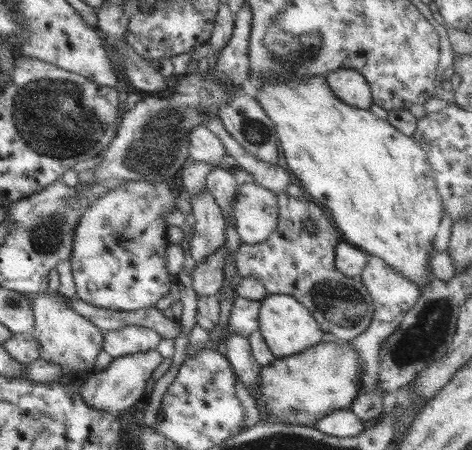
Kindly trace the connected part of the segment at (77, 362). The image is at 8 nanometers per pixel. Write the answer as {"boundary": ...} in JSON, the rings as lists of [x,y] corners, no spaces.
{"boundary":[[[49,290],[35,294],[32,307],[36,319],[33,334],[40,342],[40,358],[66,366],[75,373],[94,371],[98,356],[104,350],[104,332],[72,308],[72,298],[68,298],[60,290]]]}

